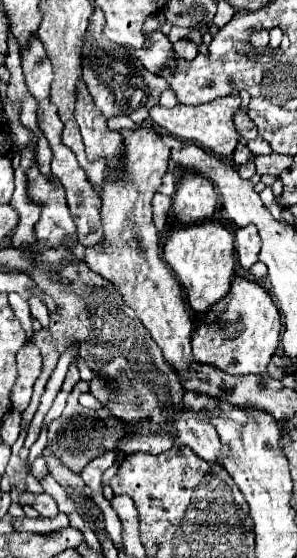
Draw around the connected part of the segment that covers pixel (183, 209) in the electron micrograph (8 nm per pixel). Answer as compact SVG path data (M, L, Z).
M185 171L173 195L173 213L181 223L201 223L209 219L217 205L215 187L209 179Z

